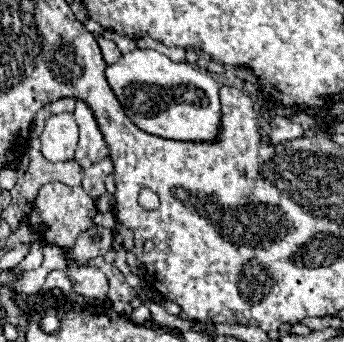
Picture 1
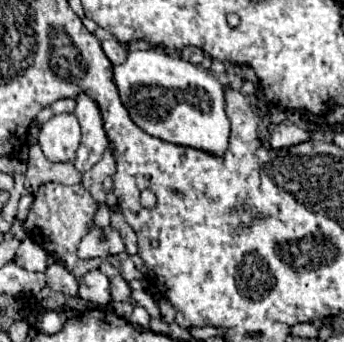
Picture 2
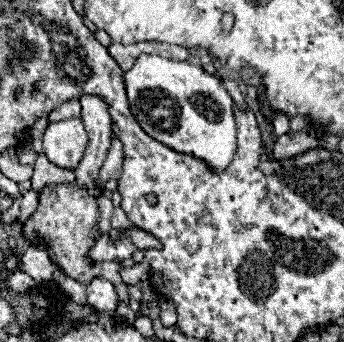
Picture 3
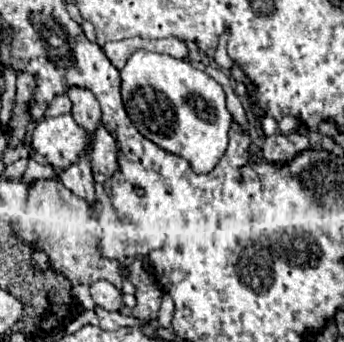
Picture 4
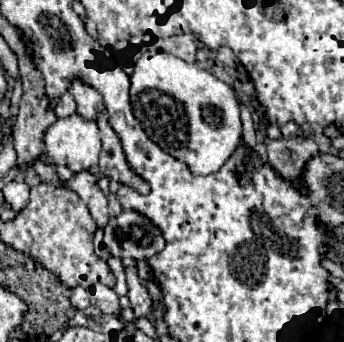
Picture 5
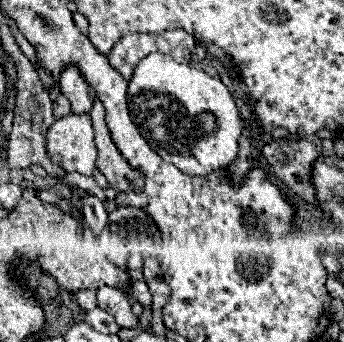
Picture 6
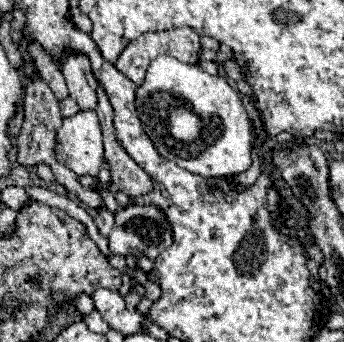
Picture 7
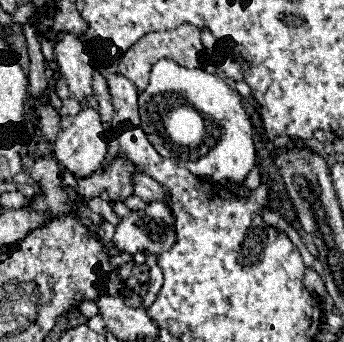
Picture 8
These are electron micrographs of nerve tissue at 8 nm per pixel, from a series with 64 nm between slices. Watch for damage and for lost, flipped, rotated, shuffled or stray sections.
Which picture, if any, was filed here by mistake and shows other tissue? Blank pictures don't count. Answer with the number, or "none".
none

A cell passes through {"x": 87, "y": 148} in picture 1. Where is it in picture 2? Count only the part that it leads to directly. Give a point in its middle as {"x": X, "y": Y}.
{"x": 95, "y": 141}

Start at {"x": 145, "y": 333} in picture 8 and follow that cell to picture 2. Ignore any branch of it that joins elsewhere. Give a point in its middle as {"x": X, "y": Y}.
{"x": 94, "y": 289}

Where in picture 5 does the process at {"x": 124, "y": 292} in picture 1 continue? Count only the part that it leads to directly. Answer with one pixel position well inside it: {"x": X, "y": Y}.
{"x": 56, "y": 229}

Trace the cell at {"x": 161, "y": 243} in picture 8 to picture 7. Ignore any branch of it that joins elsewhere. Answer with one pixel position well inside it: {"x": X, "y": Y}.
{"x": 141, "y": 230}

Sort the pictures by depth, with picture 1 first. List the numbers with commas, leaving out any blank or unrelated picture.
1, 2, 3, 4, 5, 6, 7, 8

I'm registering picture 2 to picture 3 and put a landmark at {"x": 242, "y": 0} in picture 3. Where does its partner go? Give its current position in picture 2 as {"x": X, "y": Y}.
{"x": 247, "y": 4}

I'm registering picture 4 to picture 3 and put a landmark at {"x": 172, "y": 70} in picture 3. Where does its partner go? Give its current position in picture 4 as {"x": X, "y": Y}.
{"x": 162, "y": 66}

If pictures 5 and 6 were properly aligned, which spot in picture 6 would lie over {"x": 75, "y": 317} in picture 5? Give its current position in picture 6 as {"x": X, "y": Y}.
{"x": 81, "y": 318}

